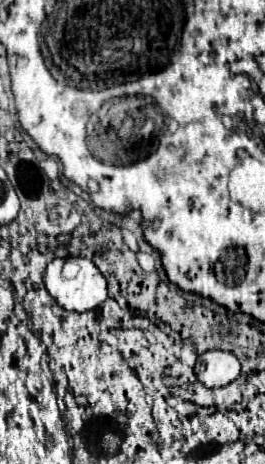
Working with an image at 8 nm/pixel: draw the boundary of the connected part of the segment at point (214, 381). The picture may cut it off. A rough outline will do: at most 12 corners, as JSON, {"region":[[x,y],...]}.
{"region":[[209,350],[195,374],[207,388],[221,388],[241,374],[231,352]]}

